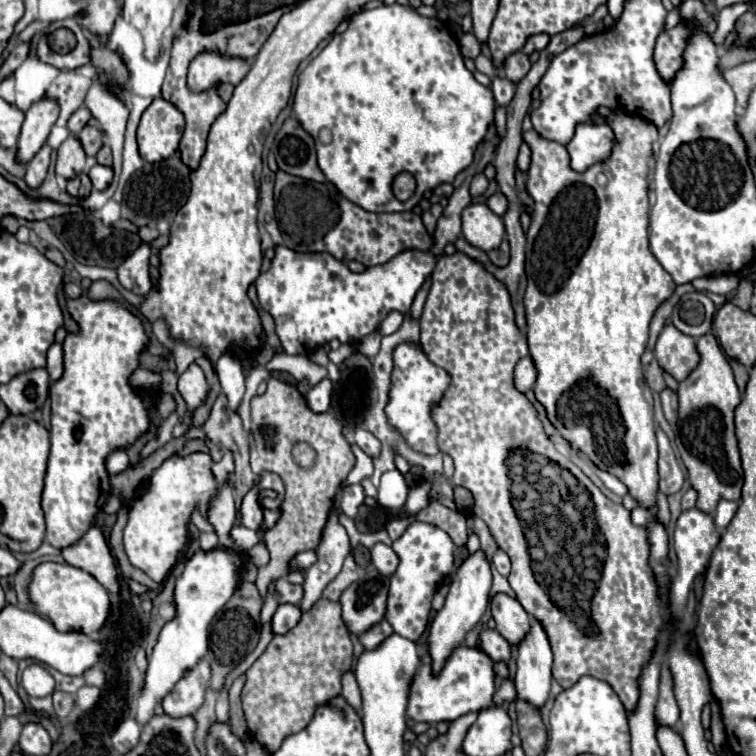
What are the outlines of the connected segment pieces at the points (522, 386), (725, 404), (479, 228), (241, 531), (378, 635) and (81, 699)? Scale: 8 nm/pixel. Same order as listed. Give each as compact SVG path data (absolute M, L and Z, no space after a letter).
M528 355L528 357L520 359L518 365L516 365L516 371L514 371L514 385L516 385L516 389L520 389L522 393L526 393L528 389L534 387L536 377L538 377L538 373L536 373L532 357Z
M712 333L702 335L696 341L700 363L692 373L678 385L678 429L676 445L680 459L688 471L692 489L698 491L696 507L706 513L716 513L720 499L738 501L742 495L742 463L738 439L734 433L734 407L740 403L740 393L734 383L732 367L728 357L720 349Z
M470 203L462 211L462 235L470 245L488 253L500 245L504 233L502 219L484 203Z
M232 527L232 539L242 549L252 549L256 543L262 543L262 537L258 535L258 531L252 531L248 527Z
M384 619L384 621L372 625L368 631L364 631L364 633L360 635L360 643L364 645L364 649L374 649L374 647L380 645L388 635L392 635L392 627L390 627L390 623Z
M82 687L82 689L76 693L76 707L78 707L80 711L88 711L88 709L96 703L98 695L100 695L100 689L98 689L98 687Z

